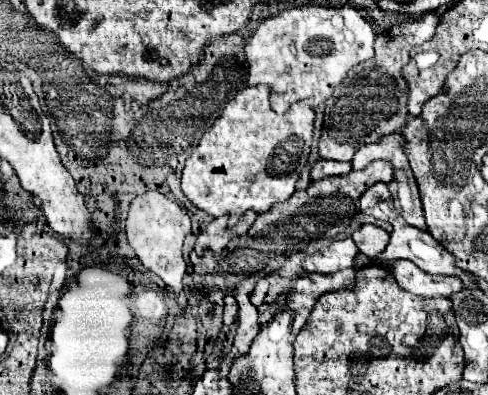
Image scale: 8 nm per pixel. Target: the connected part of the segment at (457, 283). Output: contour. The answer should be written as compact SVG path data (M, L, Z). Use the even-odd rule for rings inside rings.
M397 260L393 264L393 276L403 290L425 298L433 298L433 296L449 298L449 294L455 294L455 290L463 290L463 282L459 278L425 274L413 262L407 260Z

